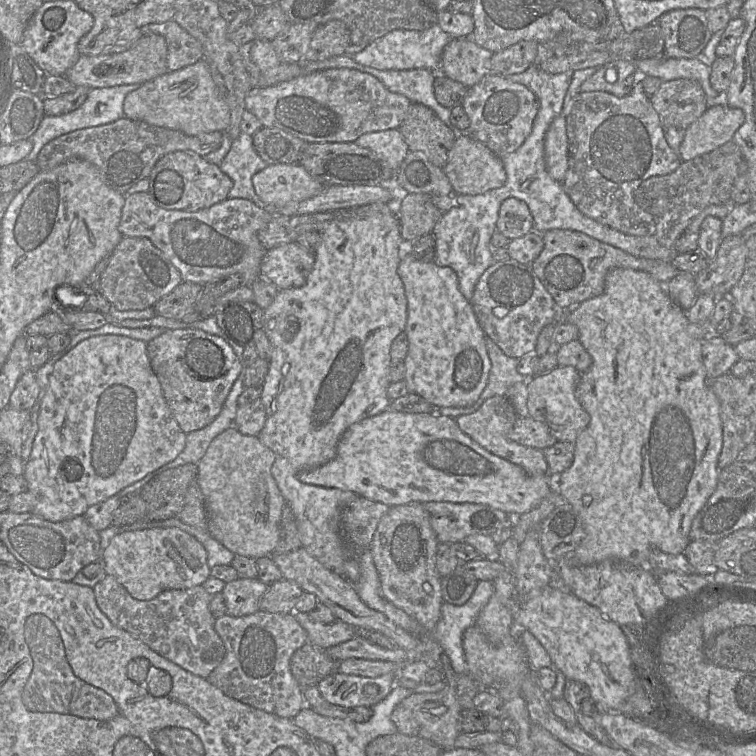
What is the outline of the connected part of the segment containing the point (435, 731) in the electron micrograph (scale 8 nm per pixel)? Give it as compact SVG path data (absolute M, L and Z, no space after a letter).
M446 685L438 692L414 693L406 697L393 710L391 720L401 734L427 739L442 749L451 749L458 735L462 733L461 710L456 688Z

